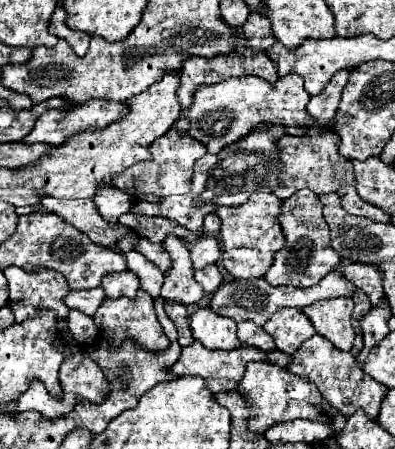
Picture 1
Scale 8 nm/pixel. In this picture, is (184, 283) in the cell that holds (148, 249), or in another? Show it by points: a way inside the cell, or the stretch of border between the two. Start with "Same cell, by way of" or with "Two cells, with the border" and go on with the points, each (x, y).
Two cells, with the border (163, 243), (163, 245), (167, 248), (167, 251), (169, 251), (170, 258), (173, 260), (173, 268), (169, 271), (169, 273), (165, 273)

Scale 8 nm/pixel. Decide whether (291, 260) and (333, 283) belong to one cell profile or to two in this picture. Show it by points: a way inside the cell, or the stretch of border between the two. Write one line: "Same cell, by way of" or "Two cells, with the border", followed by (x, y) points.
Two cells, with the border (280, 286), (288, 285), (297, 286), (298, 288), (309, 288), (320, 282), (322, 278), (325, 278), (326, 274), (336, 271)

